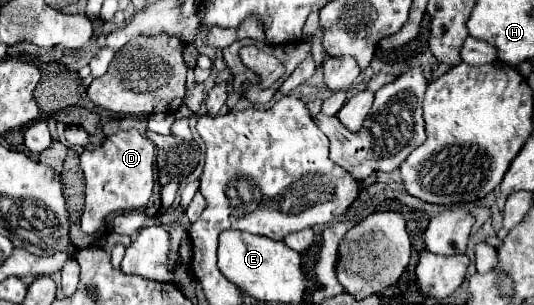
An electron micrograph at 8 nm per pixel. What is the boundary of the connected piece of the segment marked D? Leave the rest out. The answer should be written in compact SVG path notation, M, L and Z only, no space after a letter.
M124 130L110 136L100 148L84 150L80 154L80 168L86 180L86 208L80 218L80 226L86 234L102 232L95 246L103 248L109 233L104 218L110 212L128 212L140 210L148 204L154 188L154 172L156 172L156 146L148 140L148 136L138 130Z

